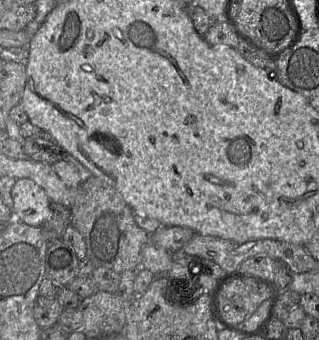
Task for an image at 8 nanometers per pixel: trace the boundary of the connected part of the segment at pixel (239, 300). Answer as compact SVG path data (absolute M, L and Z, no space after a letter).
M230 279L219 288L214 308L222 321L239 324L247 320L269 295L270 290L263 284Z

